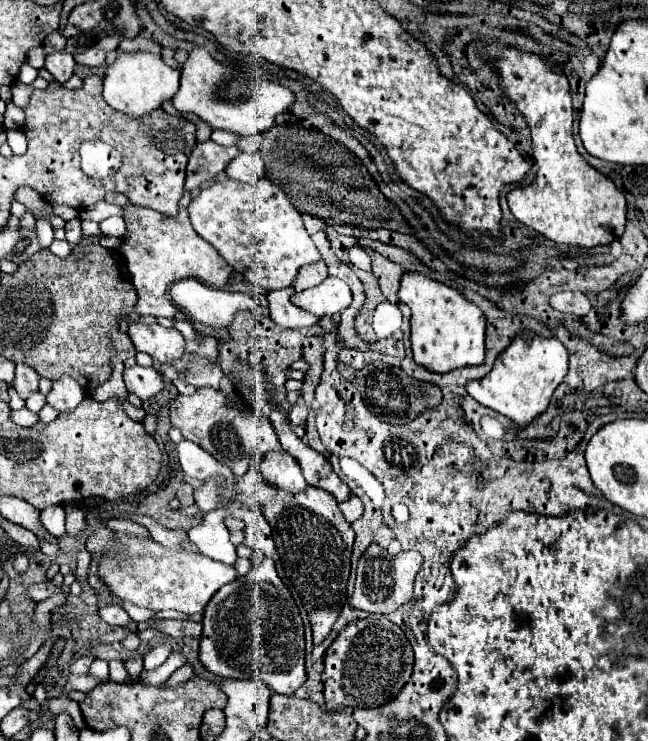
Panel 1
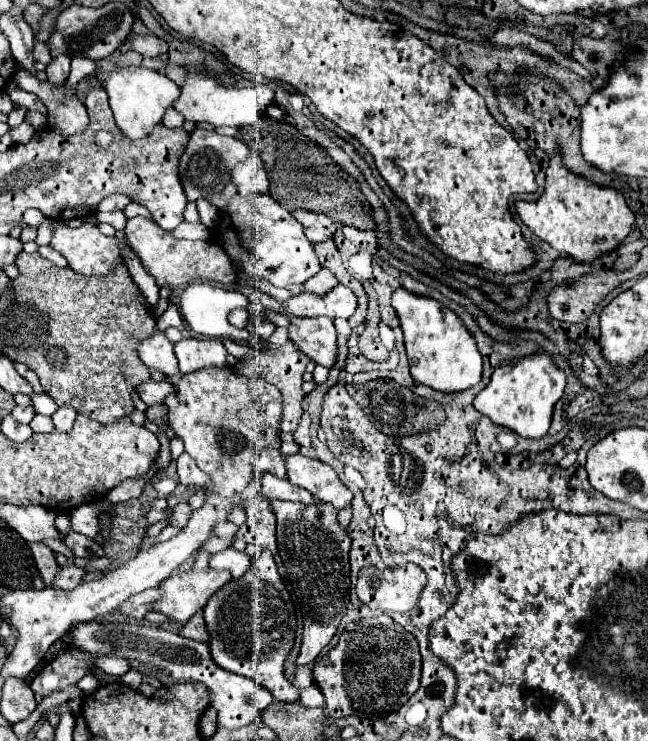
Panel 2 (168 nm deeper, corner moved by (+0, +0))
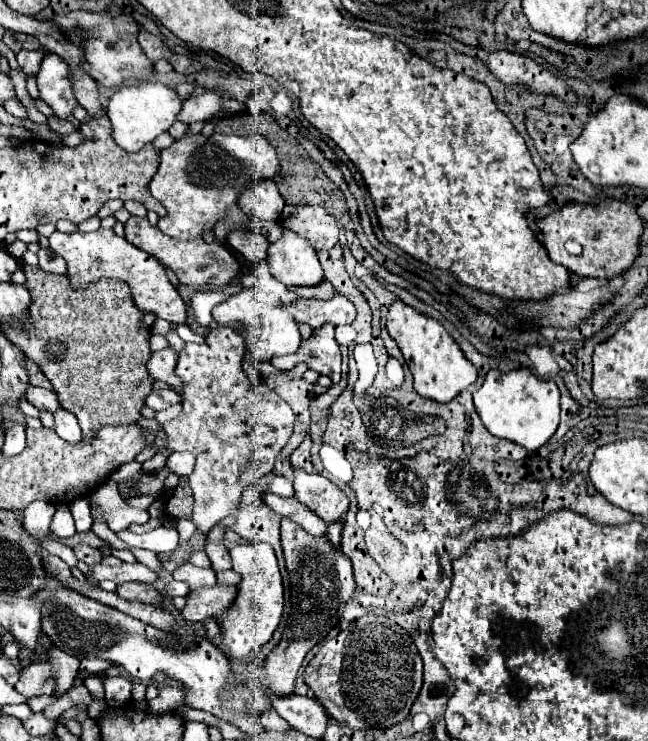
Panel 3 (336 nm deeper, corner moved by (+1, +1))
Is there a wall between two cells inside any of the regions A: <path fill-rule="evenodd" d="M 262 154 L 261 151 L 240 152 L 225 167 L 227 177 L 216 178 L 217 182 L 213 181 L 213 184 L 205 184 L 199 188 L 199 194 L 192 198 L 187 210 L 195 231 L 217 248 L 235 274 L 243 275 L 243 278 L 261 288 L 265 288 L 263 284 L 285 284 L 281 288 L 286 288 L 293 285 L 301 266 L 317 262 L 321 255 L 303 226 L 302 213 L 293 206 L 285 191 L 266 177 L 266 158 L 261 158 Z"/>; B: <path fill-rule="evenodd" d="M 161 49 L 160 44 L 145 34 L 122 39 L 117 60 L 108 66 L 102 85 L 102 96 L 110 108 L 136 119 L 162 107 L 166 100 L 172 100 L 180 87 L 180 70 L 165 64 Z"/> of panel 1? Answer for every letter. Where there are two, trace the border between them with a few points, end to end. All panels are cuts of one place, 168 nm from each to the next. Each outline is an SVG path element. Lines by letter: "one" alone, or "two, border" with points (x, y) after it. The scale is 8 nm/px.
A: two, border (227, 177), (233, 177), (249, 183), (254, 183), (261, 177), (265, 177)
B: two, border (119, 52), (143, 50), (159, 54)

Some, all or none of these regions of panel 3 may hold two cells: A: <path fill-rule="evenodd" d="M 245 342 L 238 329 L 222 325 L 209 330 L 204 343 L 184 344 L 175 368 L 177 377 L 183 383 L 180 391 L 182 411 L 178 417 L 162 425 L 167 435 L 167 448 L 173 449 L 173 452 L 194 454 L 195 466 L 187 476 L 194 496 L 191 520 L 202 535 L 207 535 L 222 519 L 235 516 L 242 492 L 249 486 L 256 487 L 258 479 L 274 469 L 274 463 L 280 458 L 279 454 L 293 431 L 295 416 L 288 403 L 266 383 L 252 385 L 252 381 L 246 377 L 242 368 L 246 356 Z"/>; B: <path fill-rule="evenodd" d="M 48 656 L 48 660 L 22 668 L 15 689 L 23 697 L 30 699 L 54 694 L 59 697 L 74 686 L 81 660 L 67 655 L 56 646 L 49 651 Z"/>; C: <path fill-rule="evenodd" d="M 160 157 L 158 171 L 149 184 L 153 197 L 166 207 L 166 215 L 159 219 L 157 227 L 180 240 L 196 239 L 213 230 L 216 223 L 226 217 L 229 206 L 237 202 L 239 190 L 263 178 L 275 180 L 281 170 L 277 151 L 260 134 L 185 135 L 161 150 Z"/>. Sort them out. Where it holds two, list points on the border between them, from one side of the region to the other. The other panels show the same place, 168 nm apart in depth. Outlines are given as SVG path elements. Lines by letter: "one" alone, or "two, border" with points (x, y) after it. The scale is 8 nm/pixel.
A: one
B: two, border (48, 659), (55, 679), (55, 693)
C: one

